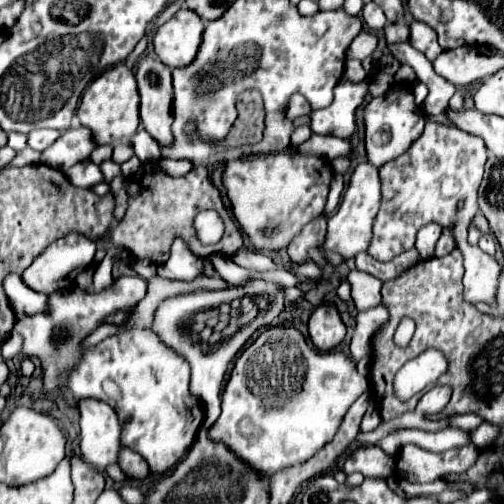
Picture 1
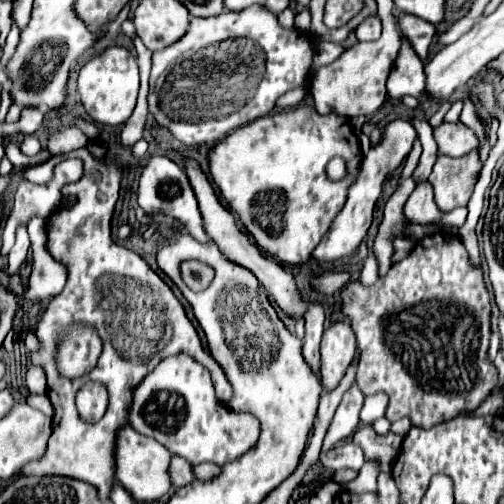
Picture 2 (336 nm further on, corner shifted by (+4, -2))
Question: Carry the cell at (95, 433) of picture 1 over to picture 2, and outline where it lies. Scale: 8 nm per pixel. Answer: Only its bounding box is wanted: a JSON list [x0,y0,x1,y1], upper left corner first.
[114,424,172,502]

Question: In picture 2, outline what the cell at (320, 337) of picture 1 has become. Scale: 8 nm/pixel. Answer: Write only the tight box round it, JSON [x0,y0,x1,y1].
[320,322,356,390]

